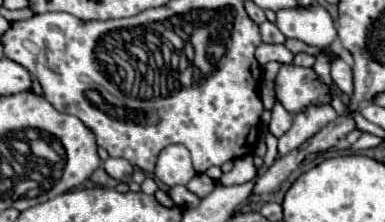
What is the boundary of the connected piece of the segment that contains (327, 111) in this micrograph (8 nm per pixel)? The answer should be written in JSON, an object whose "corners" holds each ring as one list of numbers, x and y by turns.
{"corners":[[308,106,304,112,294,116,292,128,280,136,278,140,278,154,284,156,296,148,300,148,308,138,320,132,324,126,332,122,338,114,332,106]]}

